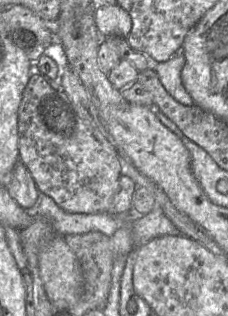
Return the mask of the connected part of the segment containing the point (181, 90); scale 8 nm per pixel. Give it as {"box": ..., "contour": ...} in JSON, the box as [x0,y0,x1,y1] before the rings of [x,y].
{"box":[149,53,195,106],"contour":[[[177,53],[174,57],[166,62],[155,63],[154,68],[149,70],[154,70],[159,79],[166,89],[166,91],[179,103],[185,106],[195,105],[192,97],[186,91],[181,74],[185,65],[184,54]]]}

